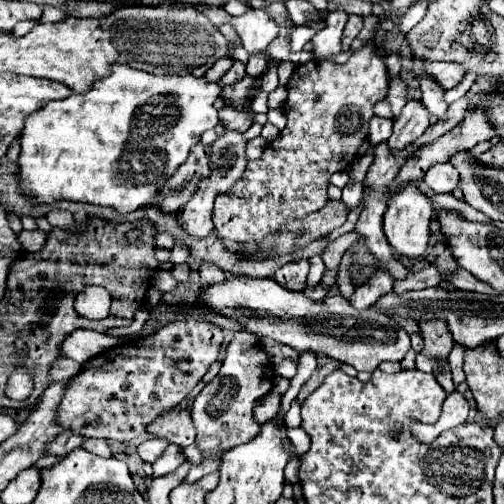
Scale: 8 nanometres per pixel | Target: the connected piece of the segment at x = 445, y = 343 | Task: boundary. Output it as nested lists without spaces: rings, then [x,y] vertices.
[[[431,319],[427,323],[419,325],[421,337],[423,337],[423,355],[427,357],[439,357],[443,359],[443,365],[447,365],[447,355],[453,347],[451,333],[447,333],[447,323],[443,319]]]

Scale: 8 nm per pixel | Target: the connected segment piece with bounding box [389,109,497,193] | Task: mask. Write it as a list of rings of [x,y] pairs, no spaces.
[[[475,109],[475,111],[471,111],[469,115],[465,115],[463,117],[463,121],[455,127],[455,129],[451,129],[451,131],[447,131],[443,137],[439,137],[437,141],[431,141],[431,143],[427,143],[427,145],[423,145],[405,165],[403,165],[403,169],[399,171],[399,175],[397,175],[397,179],[391,183],[391,187],[389,187],[389,191],[393,193],[401,183],[407,183],[407,181],[415,181],[415,179],[419,179],[419,177],[423,177],[425,175],[425,171],[431,167],[431,165],[435,165],[435,163],[445,163],[445,161],[449,161],[449,157],[451,155],[455,155],[457,151],[467,151],[467,149],[473,149],[477,143],[481,143],[481,141],[489,141],[491,137],[495,137],[495,127],[489,123],[489,117],[487,117],[487,109]]]

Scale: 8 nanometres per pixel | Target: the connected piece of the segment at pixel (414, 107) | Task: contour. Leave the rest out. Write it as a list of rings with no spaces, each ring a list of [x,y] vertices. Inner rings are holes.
[[[409,101],[393,125],[393,135],[389,139],[391,149],[403,149],[405,145],[413,143],[425,133],[427,127],[429,127],[427,107],[421,101],[415,101],[415,103]]]

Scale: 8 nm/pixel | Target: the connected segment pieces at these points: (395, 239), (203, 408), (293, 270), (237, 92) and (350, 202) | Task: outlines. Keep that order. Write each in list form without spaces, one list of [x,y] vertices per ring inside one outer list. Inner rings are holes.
[[[409,183],[399,191],[399,195],[391,195],[391,203],[387,205],[385,217],[383,217],[383,231],[389,241],[389,245],[399,253],[407,257],[423,257],[429,241],[429,223],[433,215],[433,205],[427,199],[427,195],[415,185]]]
[[[237,331],[225,349],[225,361],[217,377],[213,377],[195,397],[191,419],[197,429],[197,445],[201,453],[223,453],[239,443],[247,443],[259,433],[259,423],[253,421],[253,407],[259,397],[273,387],[273,365],[261,349],[259,339],[247,331]]]
[[[299,259],[299,261],[291,261],[283,267],[279,267],[275,273],[275,281],[287,289],[303,291],[307,273],[309,273],[309,259]]]
[[[245,75],[245,77],[239,79],[235,85],[223,87],[221,99],[225,101],[225,105],[235,107],[235,109],[241,109],[241,111],[253,115],[253,111],[249,109],[249,105],[251,105],[251,101],[253,101],[253,95],[255,95],[255,89],[257,89],[257,79],[259,79],[259,77]]]
[[[349,181],[349,183],[343,187],[343,203],[347,203],[349,211],[353,211],[353,209],[359,205],[361,195],[363,195],[363,185],[361,185],[361,183]]]

